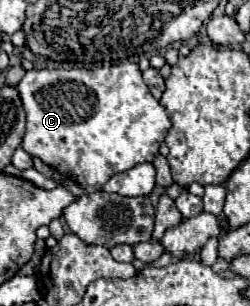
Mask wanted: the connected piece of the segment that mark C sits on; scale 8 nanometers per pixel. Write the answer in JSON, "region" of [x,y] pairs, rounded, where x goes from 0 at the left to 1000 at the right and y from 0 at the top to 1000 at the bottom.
{"region":[[[512,193],[368,222],[320,216],[280,229],[112,229],[72,275],[72,301],[104,359],[96,490],[232,556],[248,575],[312,595],[344,627],[392,627],[408,601],[424,601],[472,562],[520,556],[568,529],[616,529],[640,471],[688,418],[656,346],[600,307],[600,288],[576,275],[552,209]]]}

